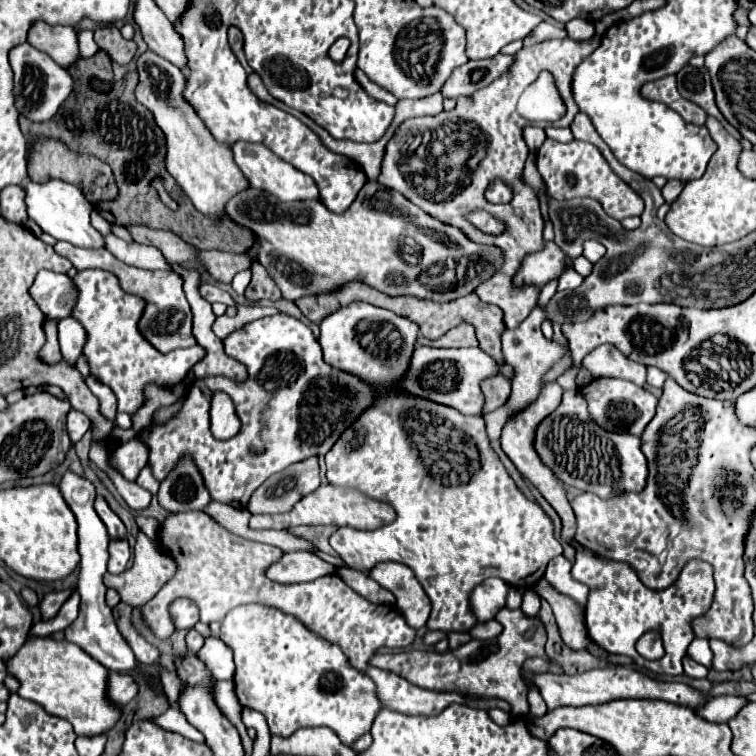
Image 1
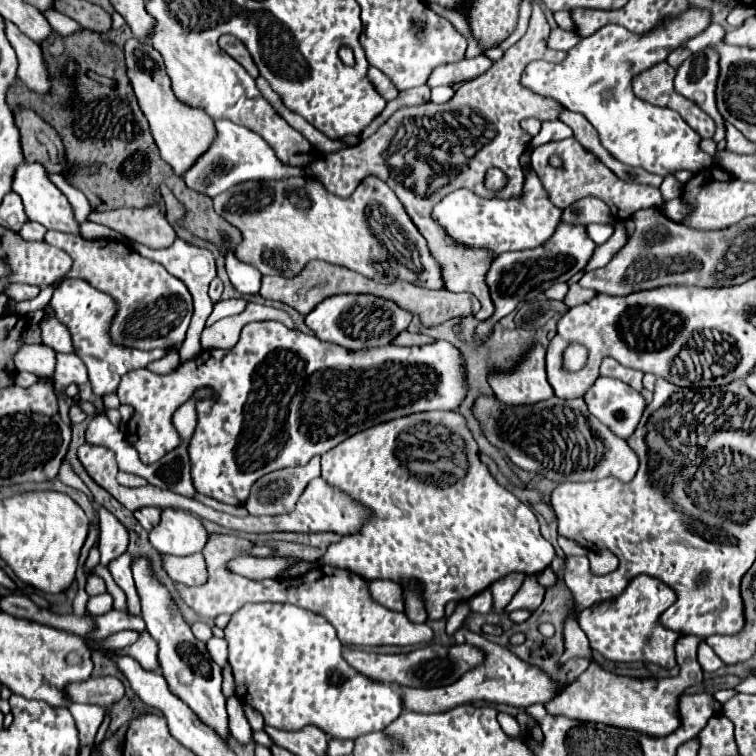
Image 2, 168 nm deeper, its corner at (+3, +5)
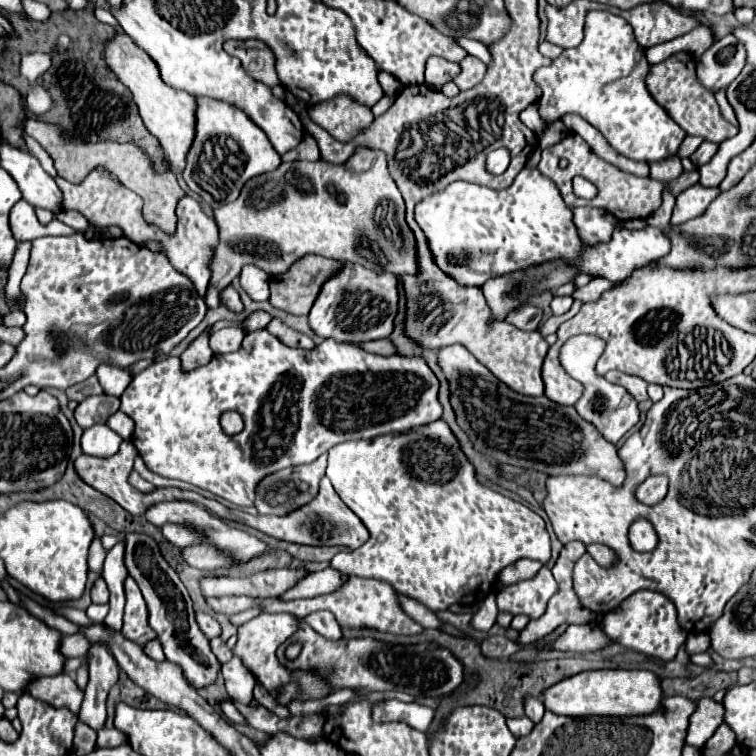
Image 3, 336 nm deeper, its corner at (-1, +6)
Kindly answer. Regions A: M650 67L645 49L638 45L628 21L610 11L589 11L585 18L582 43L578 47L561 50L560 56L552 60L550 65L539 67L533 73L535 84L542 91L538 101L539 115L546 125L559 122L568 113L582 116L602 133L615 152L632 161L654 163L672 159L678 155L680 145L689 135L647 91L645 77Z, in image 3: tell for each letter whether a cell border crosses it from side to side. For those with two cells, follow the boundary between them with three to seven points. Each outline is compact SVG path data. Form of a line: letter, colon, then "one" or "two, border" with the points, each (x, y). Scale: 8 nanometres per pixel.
A: one

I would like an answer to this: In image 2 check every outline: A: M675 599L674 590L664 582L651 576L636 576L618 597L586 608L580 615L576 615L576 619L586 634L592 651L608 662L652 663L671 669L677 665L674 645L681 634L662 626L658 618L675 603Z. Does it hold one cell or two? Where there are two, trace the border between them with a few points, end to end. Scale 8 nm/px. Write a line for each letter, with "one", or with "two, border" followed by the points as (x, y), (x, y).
A: one

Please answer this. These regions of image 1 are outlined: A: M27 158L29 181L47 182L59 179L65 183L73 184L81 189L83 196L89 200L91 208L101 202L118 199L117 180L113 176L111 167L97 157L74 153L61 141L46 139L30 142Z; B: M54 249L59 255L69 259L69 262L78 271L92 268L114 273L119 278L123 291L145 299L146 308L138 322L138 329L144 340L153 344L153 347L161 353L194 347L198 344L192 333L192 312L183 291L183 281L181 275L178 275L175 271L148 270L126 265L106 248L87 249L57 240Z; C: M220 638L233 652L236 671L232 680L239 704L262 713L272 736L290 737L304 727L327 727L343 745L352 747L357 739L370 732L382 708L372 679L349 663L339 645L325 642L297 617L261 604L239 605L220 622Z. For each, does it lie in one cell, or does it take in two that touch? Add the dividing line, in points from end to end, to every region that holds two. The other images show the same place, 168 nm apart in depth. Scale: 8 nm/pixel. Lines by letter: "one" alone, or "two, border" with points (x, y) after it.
A: one
B: one
C: one

